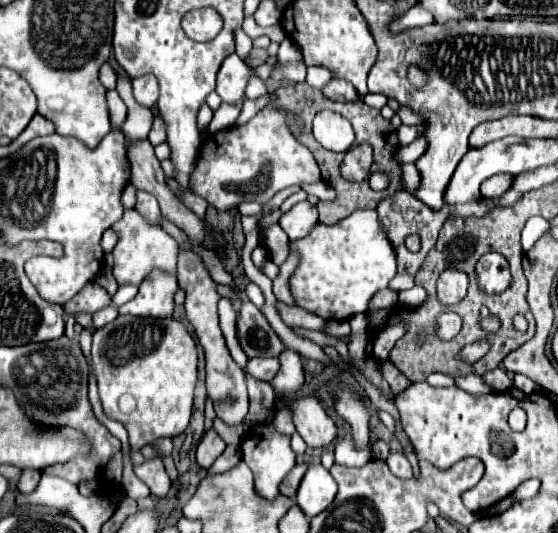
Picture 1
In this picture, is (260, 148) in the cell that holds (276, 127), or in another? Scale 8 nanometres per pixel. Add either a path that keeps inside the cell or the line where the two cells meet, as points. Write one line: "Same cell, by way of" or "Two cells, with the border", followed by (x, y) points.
Same cell, by way of (267, 135)

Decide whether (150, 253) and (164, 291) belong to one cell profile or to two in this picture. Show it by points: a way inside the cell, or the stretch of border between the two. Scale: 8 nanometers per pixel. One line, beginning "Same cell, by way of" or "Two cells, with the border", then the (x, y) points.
Two cells, with the border (139, 286), (154, 268), (162, 268), (162, 270), (176, 274)

